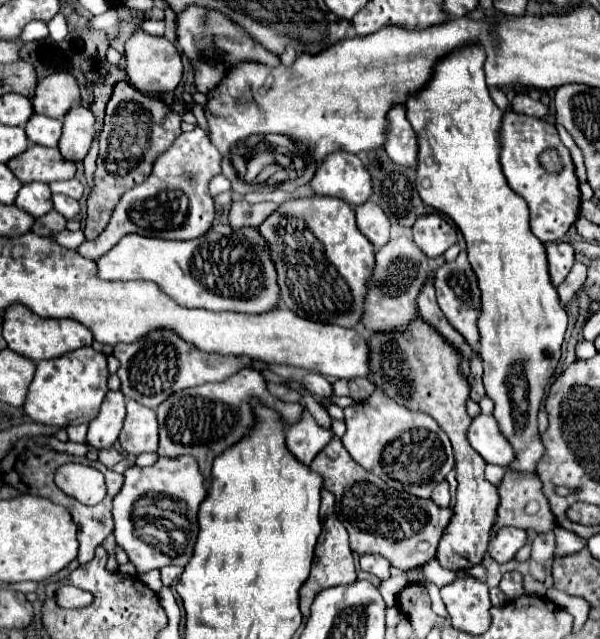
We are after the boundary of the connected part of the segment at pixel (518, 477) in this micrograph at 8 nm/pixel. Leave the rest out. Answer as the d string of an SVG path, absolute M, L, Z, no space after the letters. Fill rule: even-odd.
M508 469L504 479L502 479L502 485L498 487L498 493L500 493L500 507L498 507L498 525L514 525L514 527L522 527L526 529L526 523L528 521L528 529L534 529L534 531L540 531L540 533L546 533L550 529L556 527L556 519L554 515L550 513L550 507L548 507L548 501L542 493L542 483L536 475L532 473L516 473L514 469Z

